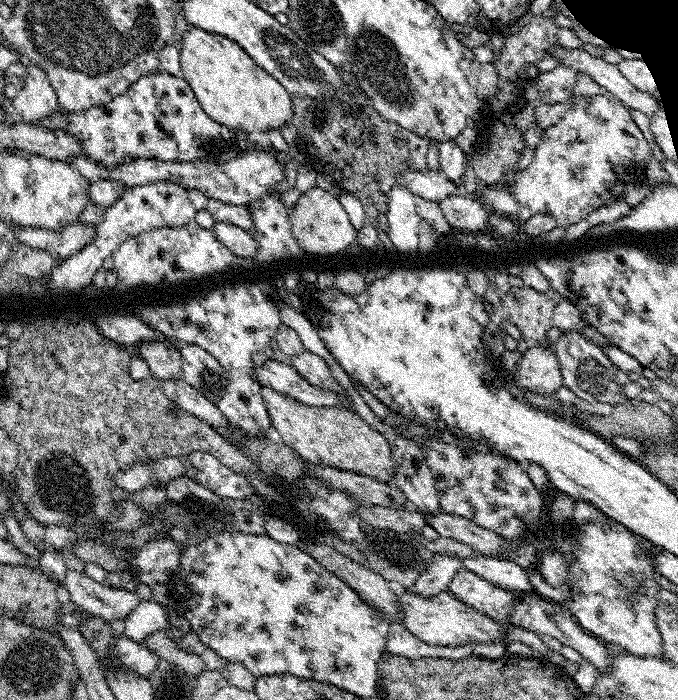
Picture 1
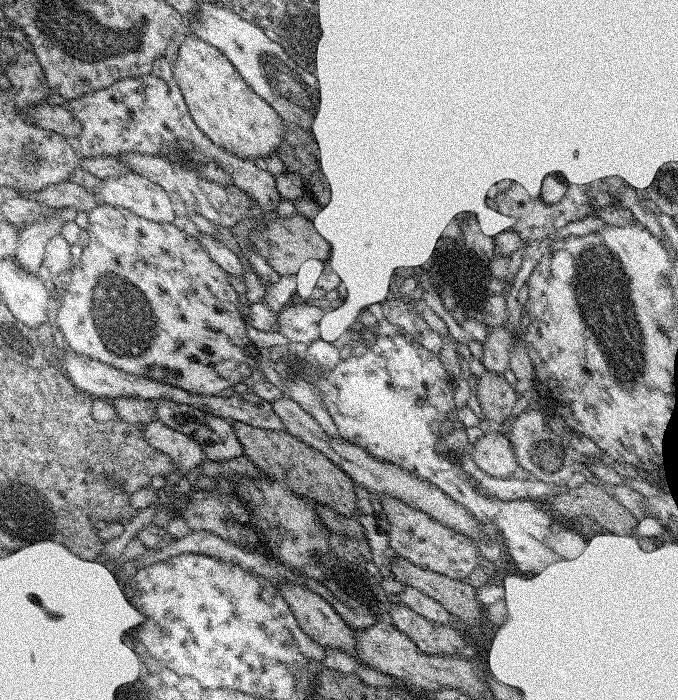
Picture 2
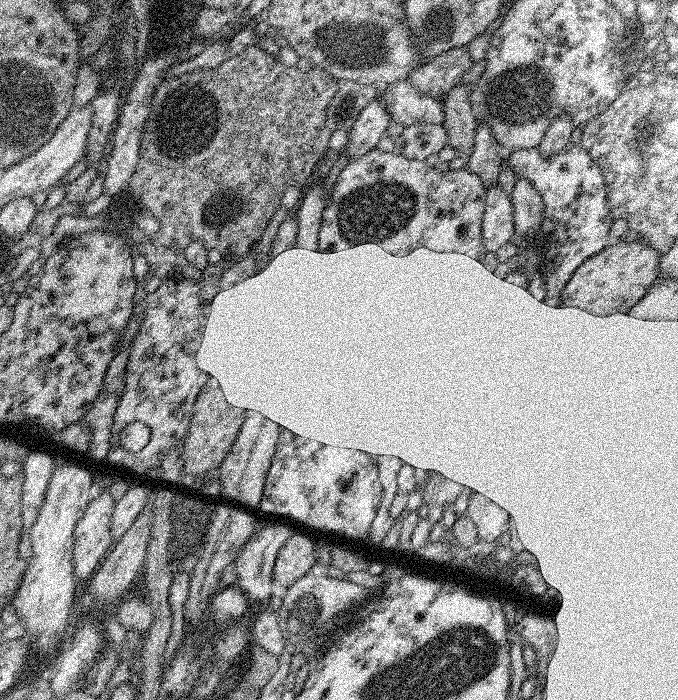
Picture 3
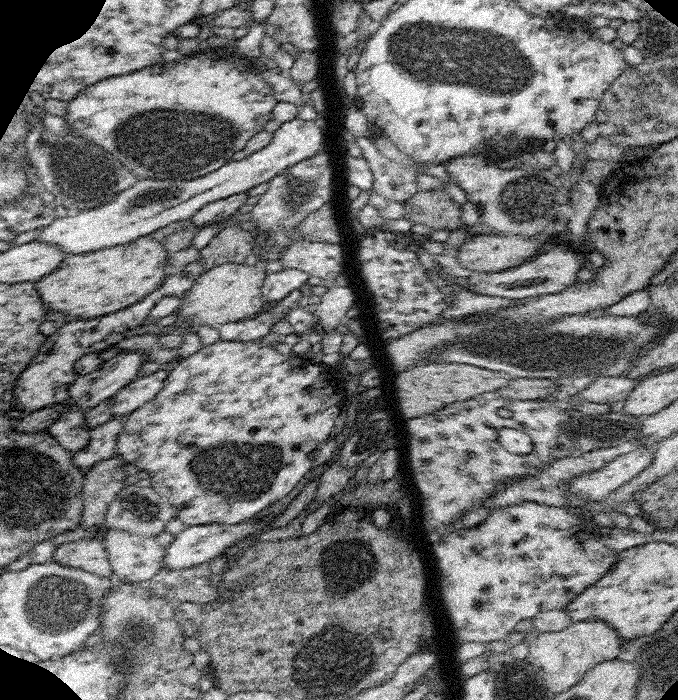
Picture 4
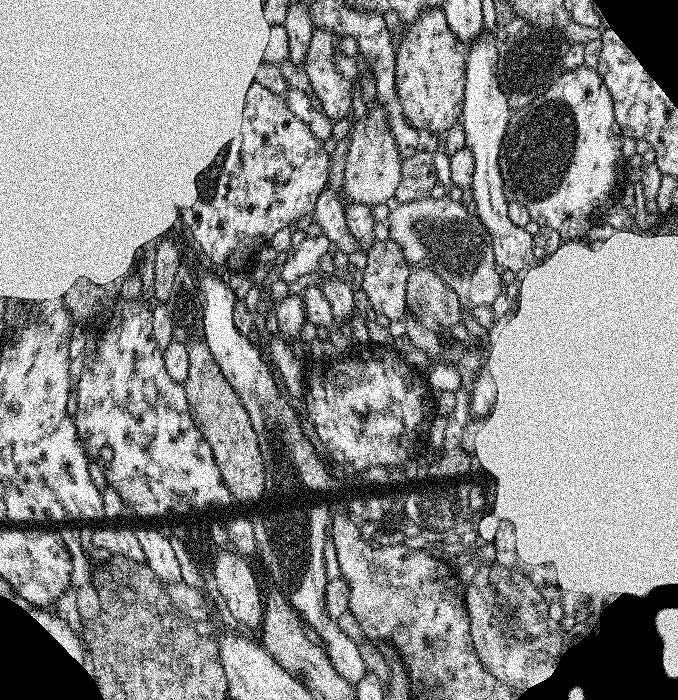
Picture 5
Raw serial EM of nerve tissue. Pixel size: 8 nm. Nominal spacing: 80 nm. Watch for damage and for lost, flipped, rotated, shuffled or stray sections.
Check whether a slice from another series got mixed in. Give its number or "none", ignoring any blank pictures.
none

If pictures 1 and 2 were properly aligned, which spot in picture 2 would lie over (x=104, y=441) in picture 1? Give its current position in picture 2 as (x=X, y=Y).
(x=64, y=479)

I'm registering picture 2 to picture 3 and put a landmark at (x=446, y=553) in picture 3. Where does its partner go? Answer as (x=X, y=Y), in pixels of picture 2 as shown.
(x=455, y=273)

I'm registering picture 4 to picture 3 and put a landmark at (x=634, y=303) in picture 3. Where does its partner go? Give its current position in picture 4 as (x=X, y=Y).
(x=80, y=256)

